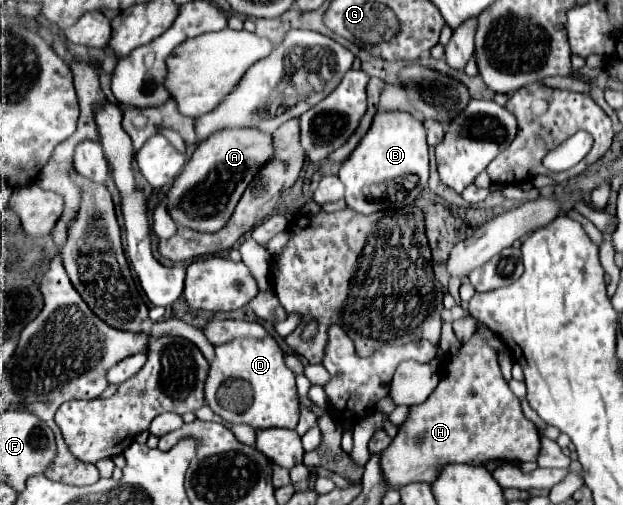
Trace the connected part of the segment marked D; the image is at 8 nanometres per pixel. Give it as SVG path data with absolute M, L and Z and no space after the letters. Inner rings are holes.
M237 338L229 344L215 348L215 360L205 382L205 400L215 414L233 422L249 424L255 430L265 428L295 428L299 422L299 396L295 388L295 376L283 362L283 350L271 338ZM229 380L241 380L251 388L251 400L227 402L223 392Z

